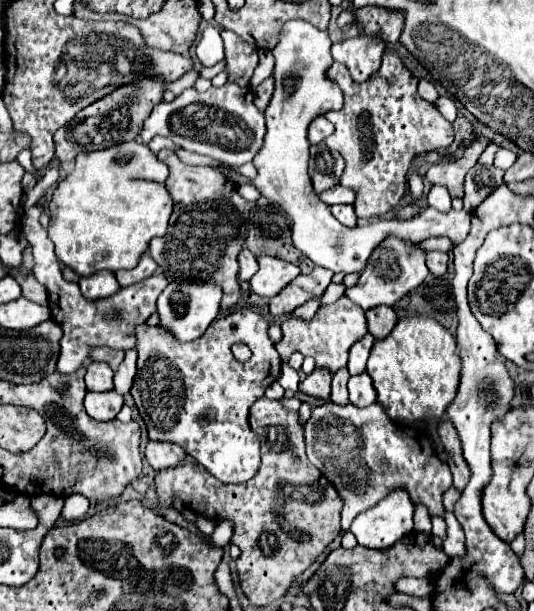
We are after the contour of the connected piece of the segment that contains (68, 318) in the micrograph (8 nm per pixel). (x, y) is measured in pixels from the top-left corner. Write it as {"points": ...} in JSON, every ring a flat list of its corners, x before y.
{"points":[[37,204,29,210,25,210,23,218,21,218,21,232,27,234,27,240,31,242,31,252,33,252,33,262,35,262,33,276,47,288,51,318,63,330,57,370,63,374,75,372,89,358,91,348,95,348,95,346,109,346,115,350,133,350,135,342,137,342,135,326,145,324,147,318,157,310,157,298,167,286,167,278,163,276,163,272,155,272,151,278,145,278,143,282,139,282,135,286,121,288,111,298,87,300,87,298,83,298,79,284,67,282,61,276,61,264,53,252,55,246,47,238,47,230,39,224,39,216,41,216,41,210]]}

